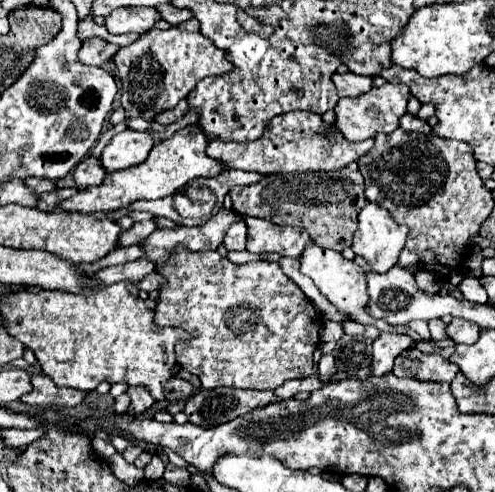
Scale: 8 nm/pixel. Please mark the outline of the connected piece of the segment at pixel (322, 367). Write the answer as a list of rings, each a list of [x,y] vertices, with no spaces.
[[[323,355],[317,367],[319,367],[321,379],[323,381],[329,381],[335,375],[335,359],[333,359],[333,355]]]

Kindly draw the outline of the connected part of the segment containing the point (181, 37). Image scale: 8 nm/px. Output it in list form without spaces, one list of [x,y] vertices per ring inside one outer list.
[[[189,19],[165,31],[145,31],[137,41],[119,49],[113,61],[121,79],[121,103],[127,117],[143,117],[149,123],[157,113],[185,99],[203,77],[225,75],[233,67],[227,53],[201,35],[197,19]]]

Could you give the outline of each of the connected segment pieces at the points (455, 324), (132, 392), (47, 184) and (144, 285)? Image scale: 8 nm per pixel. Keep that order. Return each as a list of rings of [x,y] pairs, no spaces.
[[[453,319],[447,325],[447,337],[455,343],[475,343],[479,337],[479,327],[465,319]]]
[[[143,385],[137,387],[129,387],[127,389],[129,397],[131,397],[131,405],[129,405],[129,415],[139,415],[143,411],[147,411],[153,405],[153,397],[149,395],[149,389]]]
[[[29,177],[25,179],[25,183],[37,193],[37,195],[43,195],[43,193],[49,193],[55,189],[55,183],[49,181],[49,179],[41,179],[41,177]]]
[[[153,271],[151,275],[147,275],[147,277],[139,283],[139,289],[143,289],[143,291],[157,291],[163,283],[165,283],[165,279],[163,279],[157,271]]]

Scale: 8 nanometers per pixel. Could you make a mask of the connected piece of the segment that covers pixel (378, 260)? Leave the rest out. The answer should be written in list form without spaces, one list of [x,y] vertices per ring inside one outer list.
[[[367,201],[359,211],[359,227],[353,237],[355,255],[365,257],[373,271],[385,273],[397,263],[405,241],[405,225],[395,223],[385,207]]]

